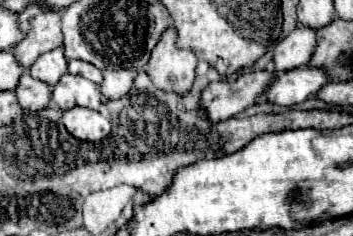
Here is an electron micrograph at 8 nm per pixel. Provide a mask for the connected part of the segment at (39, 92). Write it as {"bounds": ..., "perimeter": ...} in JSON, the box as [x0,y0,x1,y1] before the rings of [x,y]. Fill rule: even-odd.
{"bounds":[17,72,51,112],"perimeter":[[[27,72],[23,74],[17,90],[17,100],[19,104],[29,110],[29,112],[37,112],[37,110],[43,110],[49,106],[49,100],[51,100],[51,86],[41,82],[41,80],[35,80],[31,78]]]}

